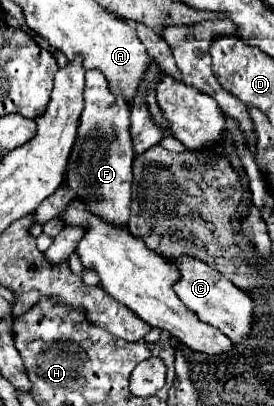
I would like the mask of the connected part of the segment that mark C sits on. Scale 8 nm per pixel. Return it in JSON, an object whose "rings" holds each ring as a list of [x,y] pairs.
{"rings":[[[181,255],[177,259],[169,259],[173,267],[179,271],[179,281],[175,281],[175,293],[177,297],[193,311],[197,317],[217,329],[221,329],[231,341],[239,343],[251,333],[251,315],[253,315],[253,301],[251,297],[235,287],[229,279],[225,279],[219,271],[211,269],[207,263]]]}

